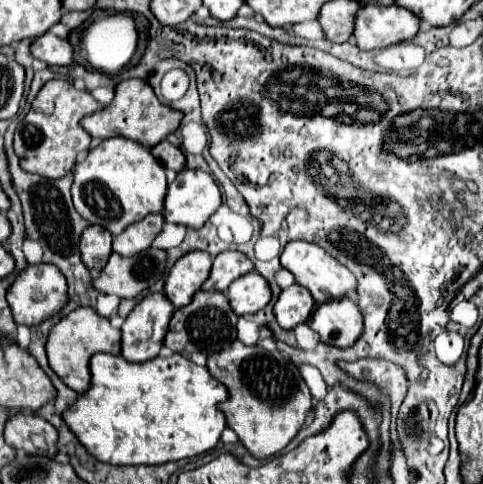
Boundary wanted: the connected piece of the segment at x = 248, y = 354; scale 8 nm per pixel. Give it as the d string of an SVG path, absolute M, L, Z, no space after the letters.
M235 341L231 343L231 349L211 355L207 359L207 369L231 395L227 403L219 405L227 417L227 427L237 433L239 441L255 459L279 453L299 433L307 413L313 409L313 397L301 379L297 365L279 349L267 351L259 345L247 347L241 341Z

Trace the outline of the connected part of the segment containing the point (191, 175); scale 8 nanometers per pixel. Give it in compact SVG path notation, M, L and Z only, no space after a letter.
M183 169L169 185L163 217L189 229L201 229L221 207L221 193L209 173Z

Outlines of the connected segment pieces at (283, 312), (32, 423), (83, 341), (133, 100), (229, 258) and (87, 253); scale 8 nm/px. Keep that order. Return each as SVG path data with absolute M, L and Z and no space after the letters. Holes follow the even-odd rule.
M291 285L289 289L283 289L277 303L275 303L275 317L281 329L291 331L301 323L307 323L315 309L315 299L313 295L301 287L301 285Z
M15 413L9 417L7 425L5 425L5 441L17 449L17 451L25 451L27 455L41 455L41 451L33 445L31 441L31 435L37 433L37 435L43 435L45 441L47 441L47 451L43 457L47 459L53 459L57 455L57 429L47 423L43 417L39 415L25 415L25 413Z
M79 307L71 311L65 319L61 319L49 333L47 339L47 357L49 357L49 367L59 375L67 387L77 391L79 395L87 393L91 387L91 369L89 361L95 353L111 353L111 355L121 355L121 331L113 329L109 325L109 319L101 317L95 309L91 307Z
M125 79L125 81L121 81L117 85L113 103L107 105L105 109L101 109L99 113L83 117L81 125L97 141L121 135L121 137L133 139L133 141L137 141L137 143L141 143L141 145L151 149L157 143L161 143L169 133L177 131L177 127L181 125L181 119L183 119L183 113L163 105L157 99L157 95L153 93L151 85L147 85L143 79Z
M225 251L219 253L213 261L213 269L209 279L203 283L203 291L223 291L241 275L253 271L255 265L239 251Z
M95 225L87 227L87 231L83 231L83 235L81 235L81 257L83 257L83 263L91 271L93 269L99 271L107 263L109 255L113 253L111 243L113 243L113 237L111 237L109 231L103 231L103 227L95 227ZM95 257L103 259L103 263L99 267L93 263Z

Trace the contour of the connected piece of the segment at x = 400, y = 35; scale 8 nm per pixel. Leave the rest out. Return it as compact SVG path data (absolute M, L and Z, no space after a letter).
M361 7L359 15L355 19L355 41L359 45L359 49L363 51L375 51L375 49L385 49L393 43L401 43L407 39L413 39L419 33L421 27L421 19L405 9L405 7Z

